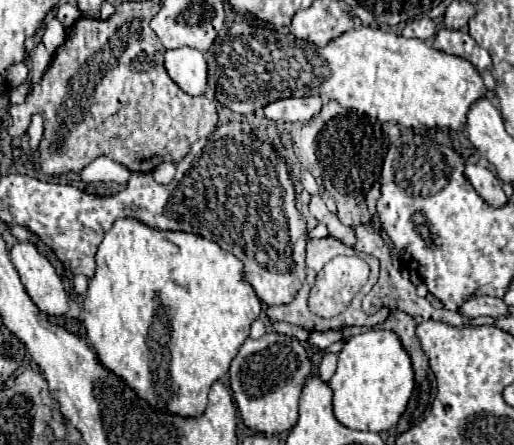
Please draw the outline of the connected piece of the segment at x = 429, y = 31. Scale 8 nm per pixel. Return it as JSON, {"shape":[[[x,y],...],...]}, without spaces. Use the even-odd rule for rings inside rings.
{"shape":[[[415,19],[403,29],[403,35],[427,41],[427,39],[431,39],[435,35],[435,23],[431,19]]]}

